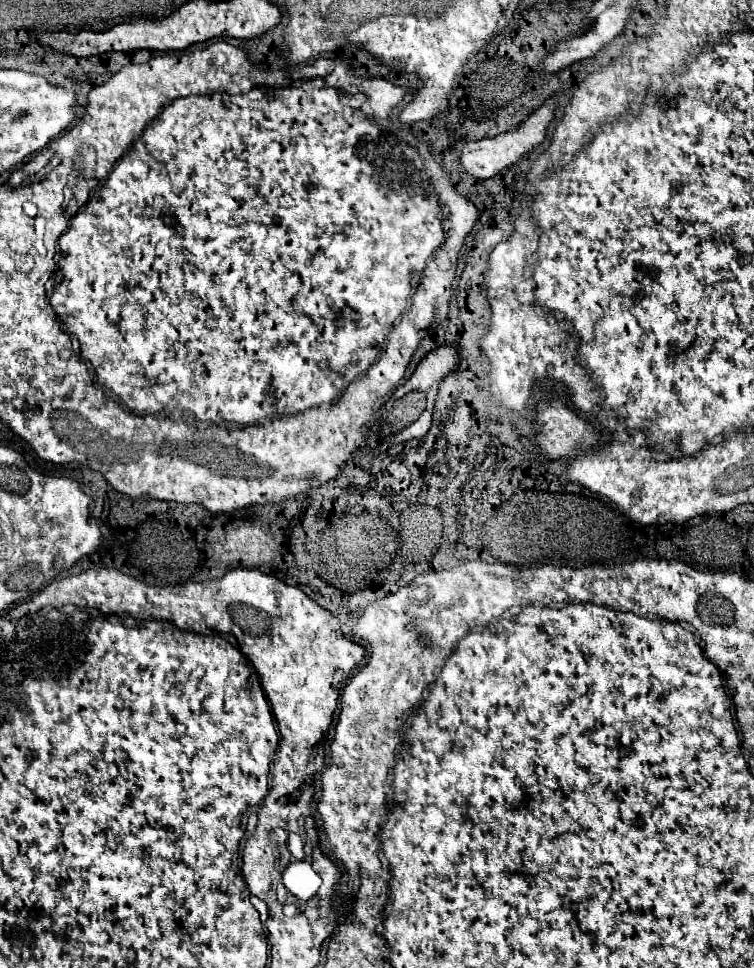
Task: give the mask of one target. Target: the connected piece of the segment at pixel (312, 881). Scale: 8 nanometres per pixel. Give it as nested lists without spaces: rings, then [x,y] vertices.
[[[291,863],[283,871],[283,885],[297,897],[309,899],[315,897],[322,885],[322,879],[311,869],[309,863]]]

